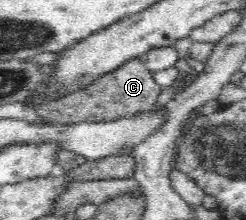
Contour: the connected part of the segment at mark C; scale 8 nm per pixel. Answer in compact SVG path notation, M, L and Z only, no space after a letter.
M137 59L125 64L118 72L107 76L98 84L83 89L81 93L75 92L74 95L63 96L61 100L41 104L37 112L45 121L57 123L115 121L119 117L151 109L163 89L165 87L155 80L154 73L148 71Z

